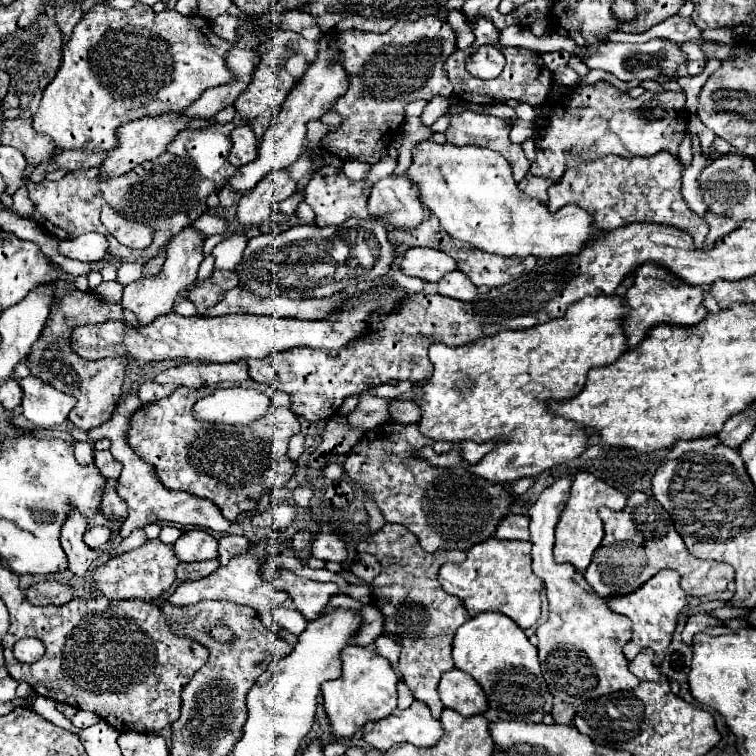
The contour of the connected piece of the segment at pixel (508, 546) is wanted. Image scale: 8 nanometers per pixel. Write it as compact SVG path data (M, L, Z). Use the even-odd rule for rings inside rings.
M489 538L475 544L467 552L463 564L445 564L439 570L439 584L447 594L459 596L471 616L487 610L497 610L509 616L519 628L531 628L541 616L541 588L543 582L531 570L531 542Z

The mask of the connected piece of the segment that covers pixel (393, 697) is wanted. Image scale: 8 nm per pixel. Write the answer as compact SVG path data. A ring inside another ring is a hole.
M349 644L341 652L343 658L343 676L321 686L325 698L325 712L331 720L335 738L351 738L367 722L379 720L385 714L391 714L391 706L397 706L397 674L391 668L389 660L379 656L375 650Z

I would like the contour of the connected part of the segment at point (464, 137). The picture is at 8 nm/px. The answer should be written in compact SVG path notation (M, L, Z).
M461 112L449 116L447 128L447 142L455 146L483 146L507 154L511 122L499 120L495 116L475 114L475 112Z

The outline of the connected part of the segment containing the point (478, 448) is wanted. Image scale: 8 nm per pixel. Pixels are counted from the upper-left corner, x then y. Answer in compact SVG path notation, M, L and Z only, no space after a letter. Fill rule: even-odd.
M463 440L463 442L459 442L461 458L463 458L467 464L477 464L487 452L491 452L491 450L495 448L495 444L497 444L497 440L489 440L489 442L483 442L483 444Z

